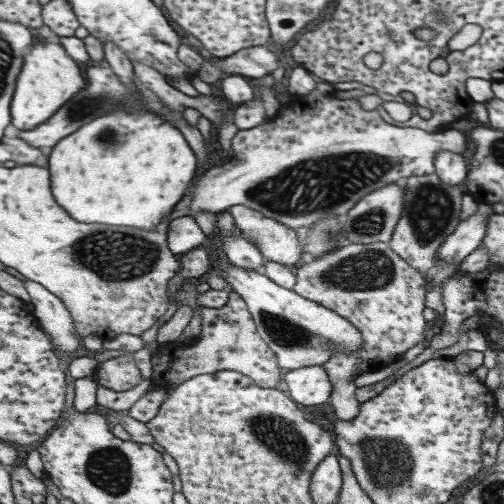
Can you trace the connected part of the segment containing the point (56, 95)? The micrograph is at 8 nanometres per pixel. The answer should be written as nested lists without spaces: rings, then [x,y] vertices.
[[[39,38],[31,51],[27,53],[25,62],[18,78],[15,96],[12,102],[12,124],[20,131],[33,130],[35,126],[43,124],[45,120],[53,117],[57,110],[61,109],[65,103],[69,102],[76,94],[86,87],[85,78],[83,78],[83,70],[79,62],[69,55],[64,45],[53,39]]]

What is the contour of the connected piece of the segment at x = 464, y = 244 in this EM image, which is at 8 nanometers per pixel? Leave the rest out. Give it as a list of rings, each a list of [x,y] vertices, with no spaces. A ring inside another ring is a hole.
[[[478,203],[473,214],[458,222],[457,227],[437,248],[436,260],[443,260],[447,263],[459,263],[478,248],[483,240],[487,218],[492,216],[491,205]]]

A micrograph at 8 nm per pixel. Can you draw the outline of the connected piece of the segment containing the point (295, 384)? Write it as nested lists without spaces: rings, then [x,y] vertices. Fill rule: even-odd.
[[[324,365],[289,371],[283,379],[288,385],[287,394],[303,406],[325,404],[335,389],[332,377]]]

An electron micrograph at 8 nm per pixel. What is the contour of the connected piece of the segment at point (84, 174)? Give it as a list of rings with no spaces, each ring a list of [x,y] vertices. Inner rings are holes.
[[[142,107],[137,112],[127,114],[127,112],[113,112],[105,114],[105,116],[93,119],[91,124],[83,126],[81,130],[77,130],[77,134],[65,138],[65,142],[61,142],[61,146],[57,146],[51,154],[51,170],[53,170],[53,194],[57,198],[57,202],[61,202],[61,206],[65,206],[65,210],[69,210],[69,214],[73,214],[73,218],[77,218],[79,222],[103,222],[103,225],[109,226],[125,226],[129,228],[137,228],[141,230],[156,230],[161,222],[167,221],[175,206],[184,198],[183,194],[187,194],[192,181],[197,175],[199,158],[193,147],[185,140],[185,136],[177,130],[175,126],[171,126],[167,120],[163,120],[161,115],[155,113],[151,109]]]

